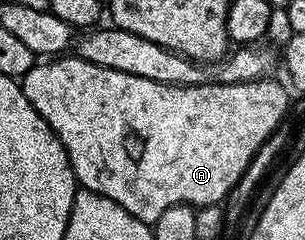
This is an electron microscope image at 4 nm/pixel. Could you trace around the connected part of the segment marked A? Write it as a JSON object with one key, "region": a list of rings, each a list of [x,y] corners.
{"region":[[[78,56],[67,57],[40,61],[24,74],[21,85],[25,96],[61,140],[76,183],[82,189],[109,196],[125,212],[148,224],[153,224],[165,208],[177,204],[196,208],[220,205],[222,198],[234,191],[267,138],[285,122],[289,90],[282,81],[271,82],[270,77],[258,82],[211,80],[201,86],[170,86],[101,68]]]}

